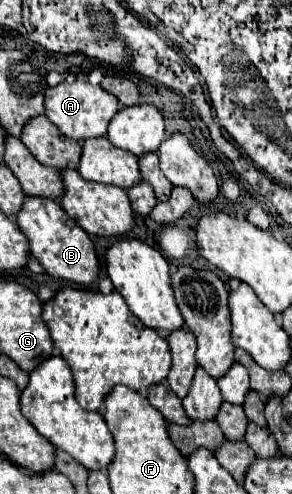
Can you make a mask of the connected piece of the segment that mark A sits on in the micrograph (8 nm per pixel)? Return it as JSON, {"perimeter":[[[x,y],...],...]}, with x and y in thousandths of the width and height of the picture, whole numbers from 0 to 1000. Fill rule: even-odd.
{"perimeter":[[[274,158],[253,162],[247,170],[212,166],[192,178],[164,178],[151,215],[158,215],[164,243],[192,251],[205,271],[260,287],[363,275],[370,247],[404,227],[404,202],[390,202],[390,194],[377,194],[349,174],[315,174],[301,162],[274,162]]]}

